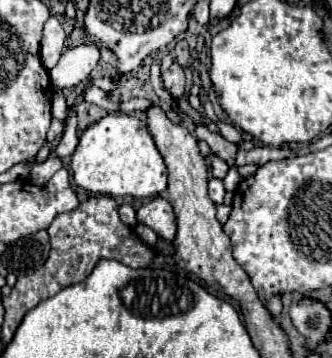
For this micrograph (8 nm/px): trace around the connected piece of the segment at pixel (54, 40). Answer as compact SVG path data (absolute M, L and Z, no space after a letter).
M49 17L49 21L45 23L45 29L43 29L41 51L39 51L41 61L47 71L53 69L55 63L59 61L63 47L65 47L65 31L57 17Z

